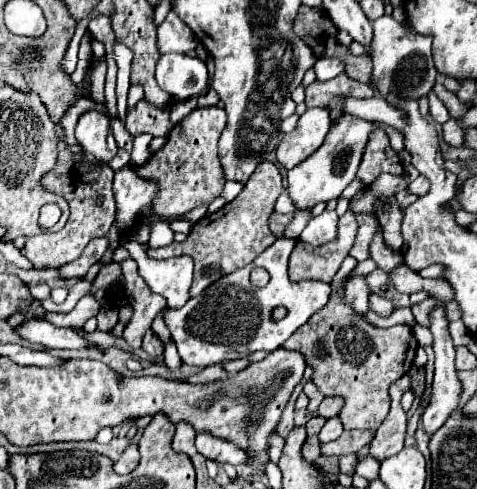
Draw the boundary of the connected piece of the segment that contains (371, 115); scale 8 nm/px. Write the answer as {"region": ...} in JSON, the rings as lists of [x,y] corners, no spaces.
{"region":[[[378,97],[350,99],[350,103],[346,103],[346,111],[356,117],[362,117],[366,121],[382,121],[396,129],[406,125],[406,117],[402,117],[402,111],[396,111],[394,107],[386,105],[384,99],[378,99]]]}

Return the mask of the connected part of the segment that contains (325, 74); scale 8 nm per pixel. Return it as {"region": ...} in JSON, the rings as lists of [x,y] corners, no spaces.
{"region":[[[320,57],[314,65],[314,71],[316,71],[318,81],[334,79],[340,73],[344,73],[344,61],[340,57]]]}

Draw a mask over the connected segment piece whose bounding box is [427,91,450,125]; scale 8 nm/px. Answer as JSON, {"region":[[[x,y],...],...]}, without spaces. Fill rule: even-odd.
{"region":[[[433,91],[427,94],[431,117],[439,124],[443,124],[450,119],[450,114],[445,105],[438,99]]]}

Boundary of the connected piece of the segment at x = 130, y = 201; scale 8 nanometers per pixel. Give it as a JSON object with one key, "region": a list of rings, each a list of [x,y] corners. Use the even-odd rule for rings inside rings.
{"region":[[[130,165],[122,167],[120,171],[116,171],[116,175],[114,175],[114,197],[116,197],[116,205],[118,205],[116,227],[120,229],[120,233],[122,233],[122,229],[130,229],[130,227],[138,225],[138,221],[140,221],[140,209],[144,205],[152,205],[154,193],[158,193],[158,185],[154,181],[146,181],[142,177],[138,177],[136,171]]]}

